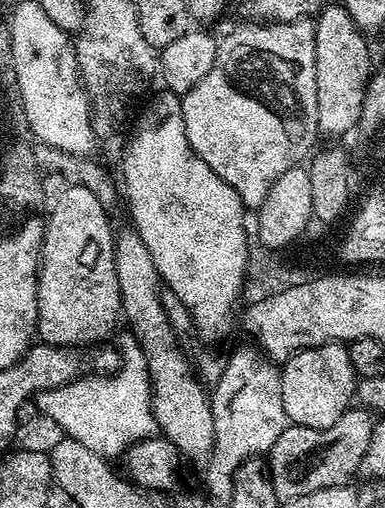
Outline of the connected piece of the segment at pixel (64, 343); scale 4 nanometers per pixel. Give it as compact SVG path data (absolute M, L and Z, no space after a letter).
M72 183L70 185L71 185L70 187L68 187L68 188L64 187L61 190L61 195L60 195L60 198L58 199L57 204L54 205L53 207L51 207L51 209L48 211L45 226L49 227L50 233L47 233L47 231L43 230L44 234L46 234L46 236L47 236L46 242L44 244L46 247L46 271L45 271L45 273L43 273L42 277L38 278L38 328L36 330L36 333L37 333L37 336L40 338L41 344L58 345L62 349L72 349L72 350L78 351L83 348L81 345L94 345L95 344L94 346L97 346L99 343L102 343L102 342L97 343L97 341L104 340L105 337L108 336L109 333L112 332L113 329L117 327L118 321L119 321L119 325L120 325L120 318L123 316L123 312L122 312L122 296L120 295L120 283L116 279L116 259L114 258L114 239L115 239L116 233L115 233L115 230L113 230L113 231L111 230L112 227L110 225L108 215L105 211L105 209L107 209L105 202L102 202L99 199L99 197L96 196L96 194L94 192L92 192L92 190L90 188L86 188L83 185L80 185L77 183Z

